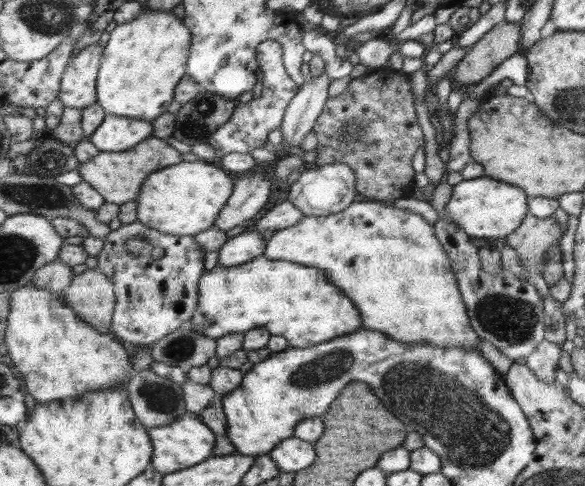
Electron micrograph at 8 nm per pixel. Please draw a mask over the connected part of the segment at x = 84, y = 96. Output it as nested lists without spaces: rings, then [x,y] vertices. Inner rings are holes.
[[[91,45],[72,56],[57,98],[65,107],[83,109],[97,102],[97,77],[103,48]]]

